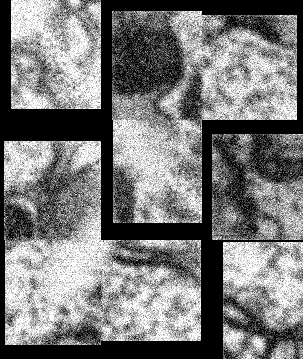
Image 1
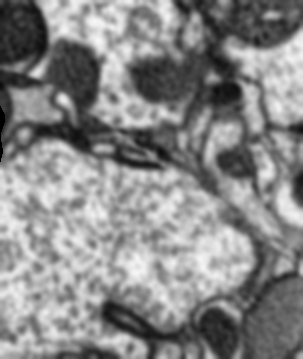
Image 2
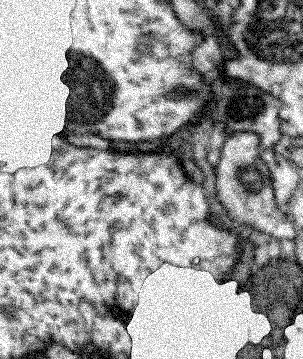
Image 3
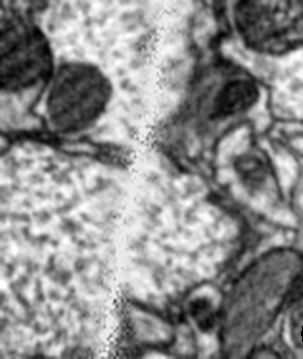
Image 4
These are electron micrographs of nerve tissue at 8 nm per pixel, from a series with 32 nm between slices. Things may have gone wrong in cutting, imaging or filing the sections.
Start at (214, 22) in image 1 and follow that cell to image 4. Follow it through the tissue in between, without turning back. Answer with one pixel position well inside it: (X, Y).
(0, 144)

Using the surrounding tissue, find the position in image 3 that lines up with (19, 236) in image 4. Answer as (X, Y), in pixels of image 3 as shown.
(20, 251)

